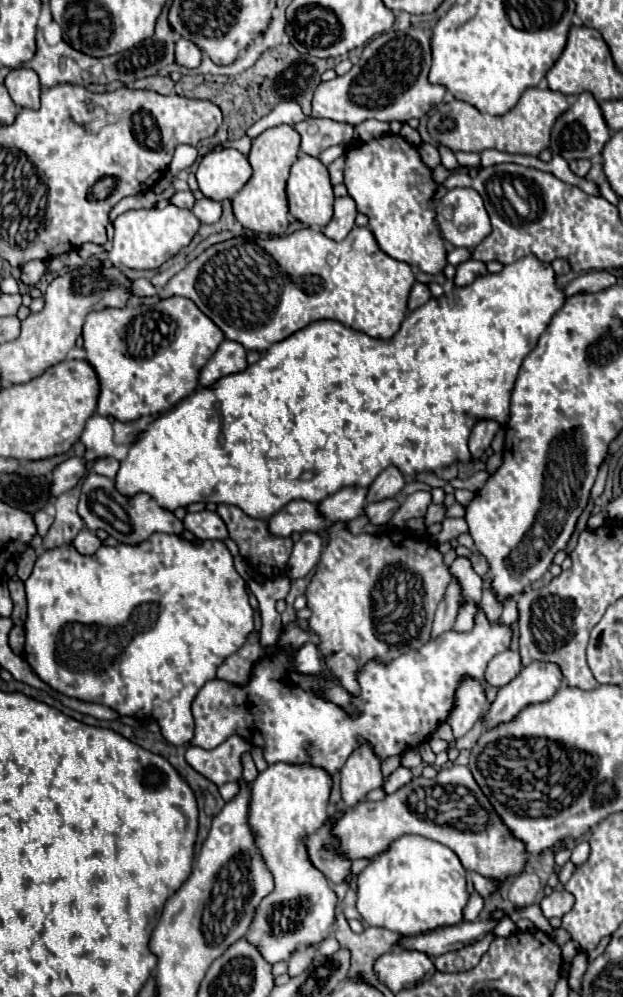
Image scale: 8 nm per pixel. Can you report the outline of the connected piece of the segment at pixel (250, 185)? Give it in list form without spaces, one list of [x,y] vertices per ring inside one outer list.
[[[280,125],[264,131],[252,141],[248,163],[252,167],[250,181],[238,191],[232,201],[234,215],[242,227],[266,235],[284,235],[288,221],[288,201],[286,201],[286,179],[292,163],[300,151],[300,133],[292,125]]]

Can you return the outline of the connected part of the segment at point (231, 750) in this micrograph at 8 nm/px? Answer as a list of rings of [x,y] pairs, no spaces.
[[[230,735],[224,743],[210,751],[190,745],[186,751],[186,761],[206,779],[214,781],[216,785],[224,785],[242,777],[240,755],[244,751],[250,751],[250,743],[238,735]]]

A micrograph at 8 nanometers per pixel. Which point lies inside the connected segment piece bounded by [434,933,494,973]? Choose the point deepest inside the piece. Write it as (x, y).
(467, 958)

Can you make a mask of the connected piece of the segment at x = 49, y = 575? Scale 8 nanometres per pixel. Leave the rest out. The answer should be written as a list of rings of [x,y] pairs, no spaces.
[[[154,533],[150,539],[138,545],[124,545],[124,543],[116,547],[102,545],[92,555],[78,553],[72,543],[66,543],[58,549],[48,549],[36,559],[32,575],[26,581],[26,599],[28,599],[28,615],[24,623],[26,631],[24,655],[34,673],[54,691],[64,693],[68,697],[108,705],[126,717],[154,717],[162,727],[162,735],[172,745],[188,745],[192,741],[194,737],[192,701],[196,699],[202,685],[206,685],[216,677],[216,669],[222,665],[222,661],[234,655],[246,643],[248,635],[254,631],[254,611],[248,601],[248,585],[236,571],[234,559],[226,549],[226,545],[222,541],[202,541],[202,547],[196,547],[178,535],[166,533]]]

